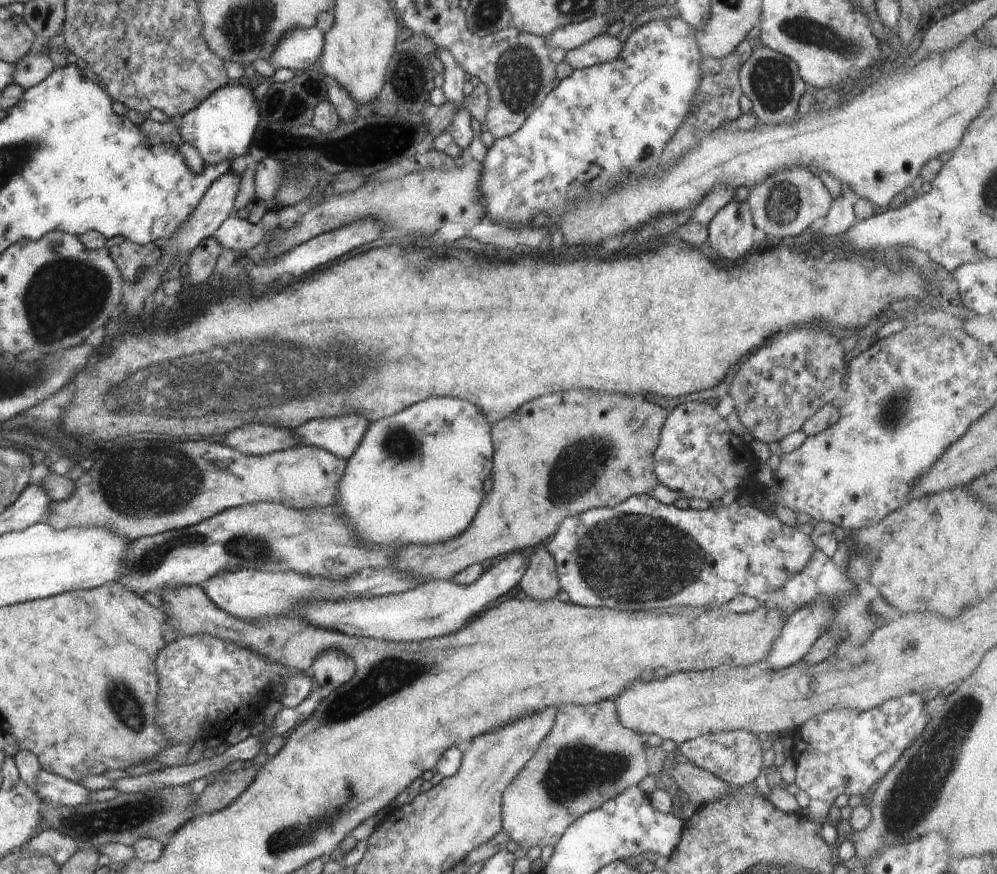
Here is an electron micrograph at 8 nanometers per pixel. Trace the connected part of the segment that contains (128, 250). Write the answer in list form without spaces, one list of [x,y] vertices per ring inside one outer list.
[[[124,240],[109,248],[116,268],[120,268],[127,286],[135,285],[162,258],[162,250],[154,243],[140,245]]]

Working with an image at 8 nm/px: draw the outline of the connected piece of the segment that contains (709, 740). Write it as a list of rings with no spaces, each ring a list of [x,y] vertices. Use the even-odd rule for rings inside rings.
[[[745,730],[703,734],[679,745],[678,753],[681,758],[686,758],[697,767],[711,772],[720,780],[726,780],[730,786],[738,788],[753,785],[763,768],[761,742],[755,734]]]

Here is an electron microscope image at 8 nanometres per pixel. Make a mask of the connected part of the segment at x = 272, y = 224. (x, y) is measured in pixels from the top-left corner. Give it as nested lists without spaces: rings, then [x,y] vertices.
[[[267,210],[256,224],[234,214],[220,224],[212,237],[216,238],[220,246],[244,254],[262,242],[265,236],[268,236],[268,232],[274,232],[277,228],[278,211]]]

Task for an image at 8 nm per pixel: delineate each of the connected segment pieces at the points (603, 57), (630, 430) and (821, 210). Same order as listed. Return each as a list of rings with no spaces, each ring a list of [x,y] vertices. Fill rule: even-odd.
[[[608,33],[590,40],[588,44],[567,52],[564,61],[573,69],[585,69],[595,64],[610,62],[620,56],[624,43]]]
[[[571,390],[568,392],[559,392],[554,394],[539,395],[534,399],[525,402],[516,412],[506,416],[502,420],[494,423],[492,426],[492,442],[494,442],[493,454],[493,485],[490,492],[484,497],[472,524],[460,534],[454,536],[452,540],[444,540],[438,544],[412,544],[408,547],[402,547],[396,556],[394,556],[394,568],[404,570],[410,576],[422,578],[422,580],[447,580],[450,581],[461,570],[464,570],[471,564],[480,564],[486,560],[494,560],[498,556],[504,557],[506,554],[512,554],[516,550],[533,551],[539,546],[545,545],[551,539],[562,520],[566,517],[576,516],[586,512],[586,510],[604,507],[615,507],[617,504],[624,502],[630,496],[651,495],[652,491],[659,484],[656,474],[654,474],[654,452],[658,448],[660,434],[663,428],[665,418],[670,414],[670,410],[665,410],[662,406],[648,402],[643,395],[625,395],[625,394],[598,394],[594,390]]]
[[[788,166],[786,170],[780,170],[766,178],[764,182],[756,184],[751,189],[750,195],[745,202],[752,212],[755,228],[762,230],[766,234],[767,241],[777,240],[780,242],[786,236],[796,236],[806,228],[828,214],[832,206],[833,198],[826,190],[818,176],[812,174],[812,170],[806,166]]]

